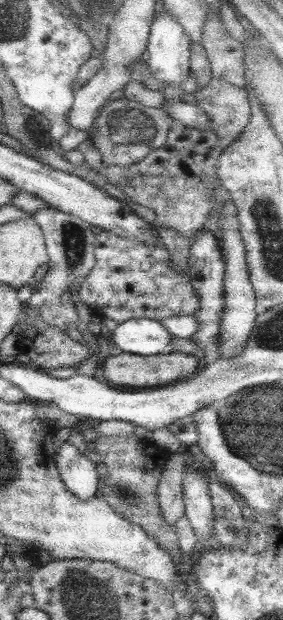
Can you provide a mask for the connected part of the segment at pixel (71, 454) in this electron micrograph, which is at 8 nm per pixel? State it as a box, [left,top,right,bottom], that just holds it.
[55,436,100,500]

